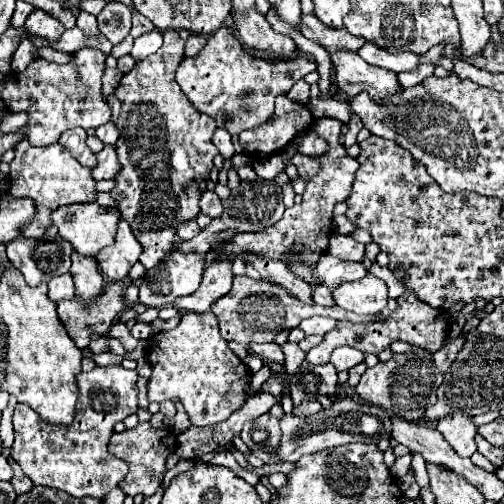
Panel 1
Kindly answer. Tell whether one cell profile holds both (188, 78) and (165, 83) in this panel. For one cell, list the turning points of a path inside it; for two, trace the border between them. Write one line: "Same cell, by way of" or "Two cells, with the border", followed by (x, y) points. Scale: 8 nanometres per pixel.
Two cells, with the border (185, 57), (176, 69), (175, 78), (178, 85), (180, 85), (180, 89), (188, 97), (196, 111), (204, 115)

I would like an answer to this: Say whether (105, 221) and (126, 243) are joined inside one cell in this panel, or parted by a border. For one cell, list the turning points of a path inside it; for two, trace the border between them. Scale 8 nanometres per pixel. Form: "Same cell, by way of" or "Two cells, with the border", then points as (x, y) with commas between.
Two cells, with the border (96, 258), (100, 249), (112, 245), (114, 242), (117, 226), (121, 219)

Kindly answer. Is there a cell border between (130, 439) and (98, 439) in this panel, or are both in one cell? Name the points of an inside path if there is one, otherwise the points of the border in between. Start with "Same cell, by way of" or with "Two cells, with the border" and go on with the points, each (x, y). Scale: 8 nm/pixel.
Two cells, with the border (114, 432), (108, 443), (109, 452), (128, 464), (128, 474), (119, 482), (117, 488)

